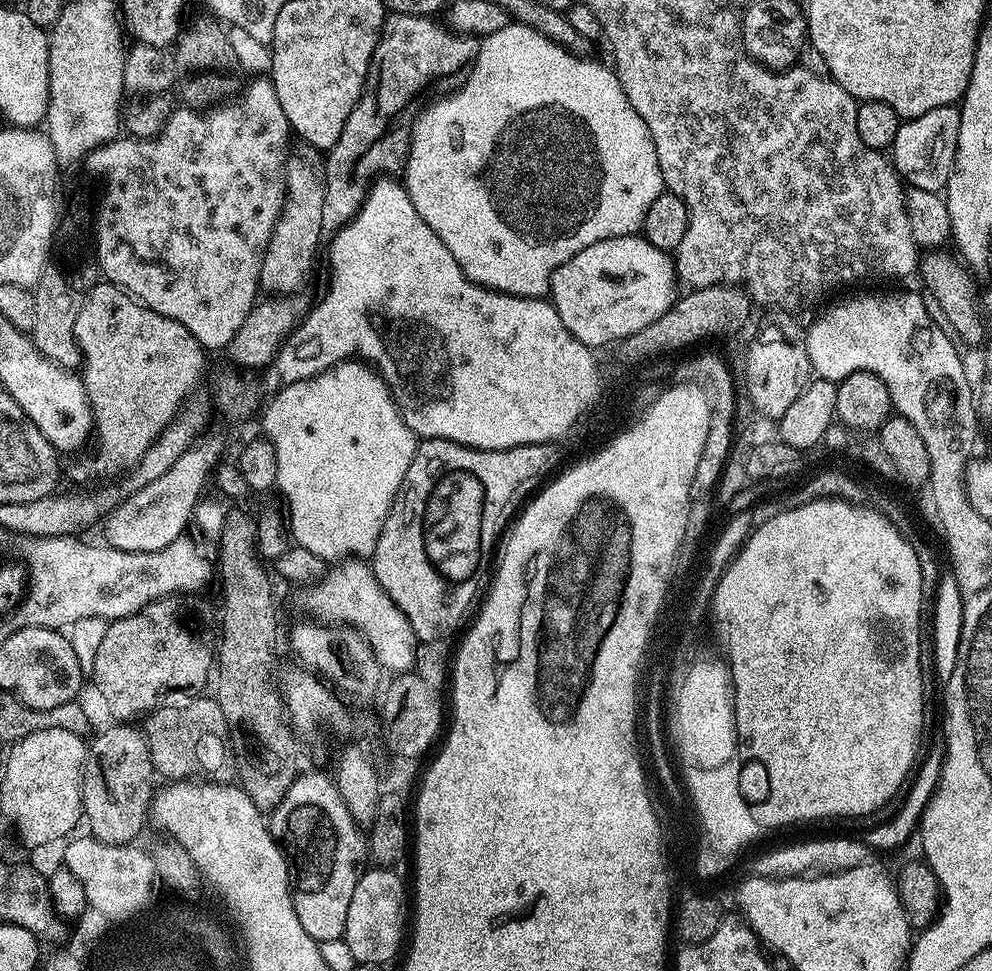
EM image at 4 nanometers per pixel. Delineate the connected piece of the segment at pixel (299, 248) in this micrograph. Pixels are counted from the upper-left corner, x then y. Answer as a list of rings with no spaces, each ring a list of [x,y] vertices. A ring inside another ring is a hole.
[[[300,142],[291,149],[288,157],[288,195],[285,208],[276,224],[272,242],[264,256],[260,271],[260,292],[277,292],[277,297],[292,298],[308,284],[308,275],[316,264],[320,252],[320,239],[326,236],[322,226],[322,206],[326,198],[324,161],[321,149]]]

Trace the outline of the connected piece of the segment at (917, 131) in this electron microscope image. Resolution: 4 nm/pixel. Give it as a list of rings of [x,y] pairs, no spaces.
[[[949,106],[935,108],[921,116],[905,119],[898,130],[898,138],[894,138],[890,149],[890,159],[896,166],[897,172],[911,187],[943,193],[948,186],[948,179],[954,166],[954,154],[958,146],[958,122],[960,121],[959,107]]]

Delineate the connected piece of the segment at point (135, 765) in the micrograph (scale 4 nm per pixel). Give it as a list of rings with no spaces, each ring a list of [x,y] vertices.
[[[115,724],[99,733],[94,744],[89,747],[88,761],[83,776],[84,818],[90,822],[92,837],[106,845],[131,845],[142,830],[146,814],[152,800],[152,782],[156,773],[151,758],[148,739],[145,733],[138,731],[132,724]]]

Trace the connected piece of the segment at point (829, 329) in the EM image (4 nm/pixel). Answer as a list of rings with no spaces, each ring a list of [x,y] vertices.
[[[892,292],[889,294],[889,296],[856,296],[853,298],[853,300],[844,300],[841,302],[841,304],[836,304],[833,306],[833,308],[825,307],[823,311],[824,313],[821,314],[820,317],[817,318],[816,321],[813,322],[812,325],[807,325],[806,328],[806,335],[809,339],[809,341],[814,342],[814,350],[810,351],[810,362],[813,366],[820,364],[824,368],[832,368],[832,373],[830,373],[831,379],[833,381],[839,382],[842,380],[845,380],[850,374],[854,374],[855,372],[869,372],[870,374],[878,374],[878,378],[882,378],[882,382],[886,382],[886,388],[890,390],[890,398],[892,399],[892,407],[895,409],[899,415],[902,415],[907,418],[910,422],[914,422],[915,428],[920,428],[920,424],[924,424],[924,416],[952,416],[952,404],[960,404],[960,400],[968,400],[968,396],[974,392],[973,385],[968,384],[968,372],[966,369],[964,369],[964,364],[962,361],[960,361],[960,352],[961,349],[957,347],[957,345],[954,345],[950,342],[950,338],[946,338],[945,336],[940,335],[940,331],[938,330],[938,326],[934,322],[934,318],[930,318],[930,314],[926,310],[926,306],[924,305],[924,296],[921,295],[921,293],[916,292]]]

